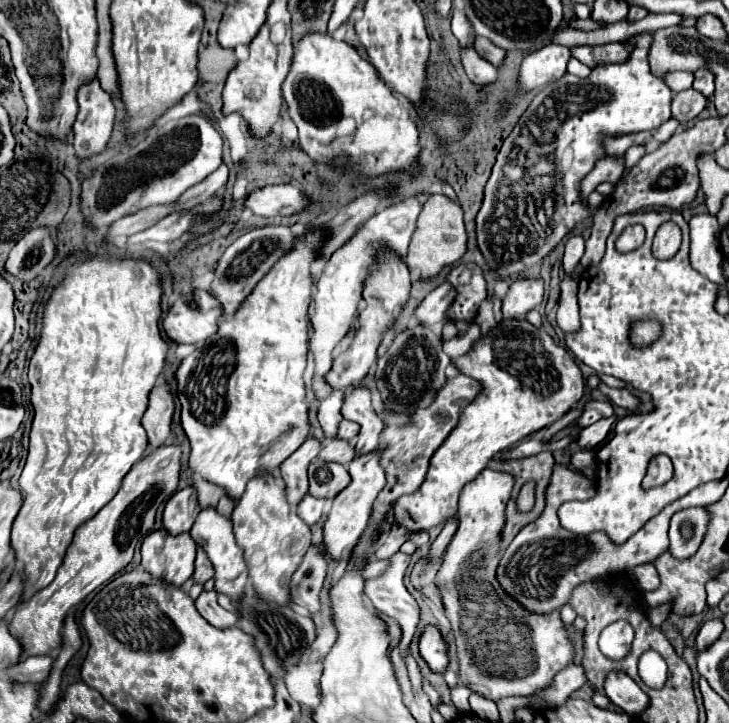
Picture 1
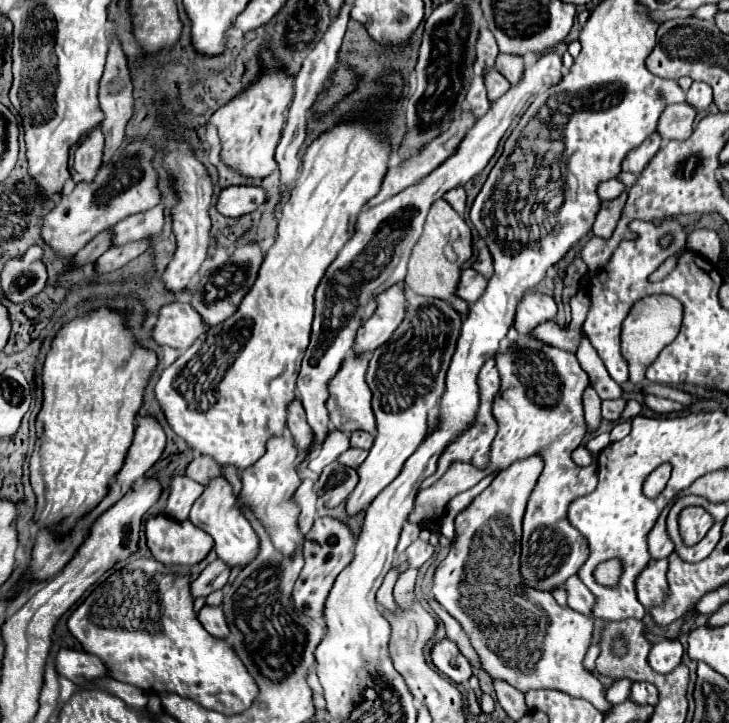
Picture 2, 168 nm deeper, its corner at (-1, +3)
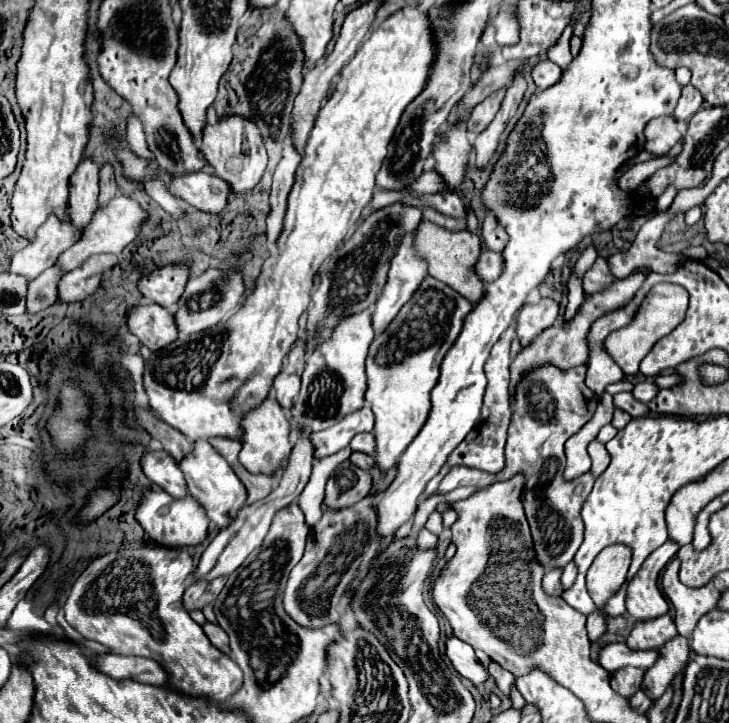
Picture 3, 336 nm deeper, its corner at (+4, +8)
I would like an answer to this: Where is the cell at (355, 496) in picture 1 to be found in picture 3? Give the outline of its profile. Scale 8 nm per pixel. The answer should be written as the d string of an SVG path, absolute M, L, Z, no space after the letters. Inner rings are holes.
M425 277L417 293L403 305L389 329L375 337L367 355L367 393L365 399L375 413L373 435L377 439L375 461L385 471L393 467L399 455L415 439L431 411L431 389L437 385L439 367L445 353L461 333L465 315L473 303L461 297L449 285Z

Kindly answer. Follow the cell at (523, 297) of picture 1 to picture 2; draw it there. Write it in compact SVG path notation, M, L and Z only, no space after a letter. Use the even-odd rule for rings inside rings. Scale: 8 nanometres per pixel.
M526 292L526 298L518 304L514 326L520 334L530 334L540 322L550 320L556 316L556 304L552 296L542 292Z

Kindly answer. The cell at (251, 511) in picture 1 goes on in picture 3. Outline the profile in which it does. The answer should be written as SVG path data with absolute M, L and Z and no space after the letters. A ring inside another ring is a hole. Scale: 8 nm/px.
M267 397L263 403L259 403L257 407L253 407L251 411L247 411L241 419L241 451L239 451L239 461L247 467L247 471L251 473L265 473L265 475L273 475L277 471L281 471L285 457L291 451L291 423L285 415L285 409L281 409L281 405L277 405L277 401L273 397Z

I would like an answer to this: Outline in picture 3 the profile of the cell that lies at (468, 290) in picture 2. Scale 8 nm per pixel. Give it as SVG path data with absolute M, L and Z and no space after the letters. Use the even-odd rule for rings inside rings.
M483 249L481 257L479 257L479 263L477 263L477 273L479 277L485 281L485 283L491 283L495 281L499 275L501 275L501 269L503 269L503 263L505 259L501 259L501 253L493 253L489 249Z

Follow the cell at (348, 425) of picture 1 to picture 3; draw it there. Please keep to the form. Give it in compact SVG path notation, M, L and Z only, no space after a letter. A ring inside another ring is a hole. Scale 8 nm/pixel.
M359 433L359 435L353 437L349 447L353 451L361 451L361 453L373 455L375 453L375 437L373 437L373 433Z

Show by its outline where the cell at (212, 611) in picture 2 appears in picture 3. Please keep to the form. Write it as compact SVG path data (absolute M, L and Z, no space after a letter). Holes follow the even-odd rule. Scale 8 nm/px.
M205 623L205 625L203 625L203 631L205 631L205 635L209 637L209 641L211 641L217 649L221 649L223 653L229 655L229 637L227 637L227 633L225 633L219 625Z

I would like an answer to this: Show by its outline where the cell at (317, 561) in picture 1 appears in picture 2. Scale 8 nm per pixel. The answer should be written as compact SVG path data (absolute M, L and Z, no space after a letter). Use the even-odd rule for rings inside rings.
M316 518L314 520L314 526L306 534L306 542L304 542L304 568L298 576L298 580L294 584L294 592L292 592L292 600L300 612L304 612L306 616L310 616L314 620L322 616L326 596L328 596L336 576L352 560L354 542L356 540L352 538L350 530L342 522L338 522L334 518Z

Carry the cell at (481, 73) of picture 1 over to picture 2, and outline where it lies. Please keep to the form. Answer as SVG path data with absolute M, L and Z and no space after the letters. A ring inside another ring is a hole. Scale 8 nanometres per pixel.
M488 68L484 72L484 84L486 84L486 90L488 90L490 102L500 98L510 88L510 82L506 82L506 78L502 78L502 74L496 68Z

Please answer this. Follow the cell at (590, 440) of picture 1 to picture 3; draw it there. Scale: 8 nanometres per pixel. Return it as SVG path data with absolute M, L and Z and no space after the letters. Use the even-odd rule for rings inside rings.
M643 381L643 383L637 383L635 389L633 389L633 397L647 403L649 399L653 399L655 395L659 393L659 387L655 383L649 383L649 381Z

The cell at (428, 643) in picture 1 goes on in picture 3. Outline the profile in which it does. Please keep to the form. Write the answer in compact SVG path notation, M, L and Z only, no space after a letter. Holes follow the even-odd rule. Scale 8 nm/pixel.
M449 637L447 639L447 657L451 659L453 667L463 677L467 677L473 685L481 685L481 683L485 683L489 679L489 673L477 661L477 655L475 655L473 647L467 645L467 643L463 643L461 639L457 639L457 637Z

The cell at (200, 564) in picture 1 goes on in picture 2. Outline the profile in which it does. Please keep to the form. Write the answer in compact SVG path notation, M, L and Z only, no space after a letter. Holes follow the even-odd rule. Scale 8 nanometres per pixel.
M214 560L210 562L202 574L192 582L192 596L198 598L198 596L208 596L212 590L218 590L226 584L230 576L230 568L222 562L222 560Z

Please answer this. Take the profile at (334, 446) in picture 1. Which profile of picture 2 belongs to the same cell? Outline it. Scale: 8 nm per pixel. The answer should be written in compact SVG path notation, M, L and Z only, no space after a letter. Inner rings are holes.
M348 448L346 452L342 452L342 454L338 456L338 462L344 464L344 466L350 466L350 468L358 468L358 464L362 464L366 456L368 456L366 450L360 450L360 448Z

